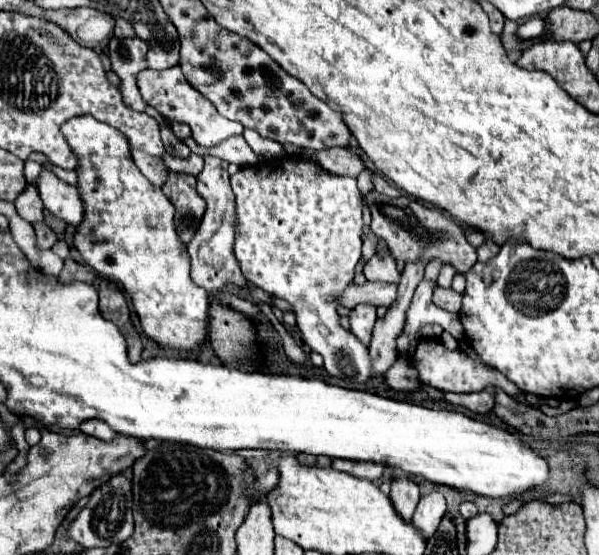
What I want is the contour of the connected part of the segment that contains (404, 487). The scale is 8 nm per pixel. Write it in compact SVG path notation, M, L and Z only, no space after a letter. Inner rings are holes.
M393 479L391 483L391 493L389 499L393 501L393 509L397 509L397 513L401 513L401 517L405 517L407 521L411 519L417 503L419 503L419 487L409 481L409 479Z

